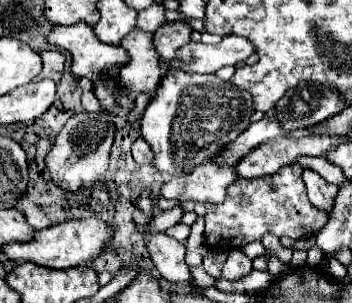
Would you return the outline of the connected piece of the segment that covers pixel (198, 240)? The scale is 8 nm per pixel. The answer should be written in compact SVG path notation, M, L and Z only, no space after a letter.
M198 216L197 222L191 226L191 232L186 241L185 262L188 266L201 266L209 248L204 238L205 221L203 217Z

